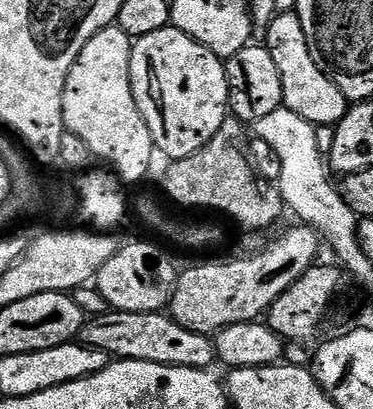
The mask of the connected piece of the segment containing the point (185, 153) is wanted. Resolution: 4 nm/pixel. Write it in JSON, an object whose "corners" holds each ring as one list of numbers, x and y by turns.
{"corners":[[168,25,155,33,138,38,133,45,131,53,131,93,135,97,135,105,139,105,139,113,151,129,153,146,158,152,166,156,166,160,191,157,219,129,224,125,229,110,229,82,225,72,225,63,211,49,199,45,199,41,192,39,187,33,183,33,178,27]]}

